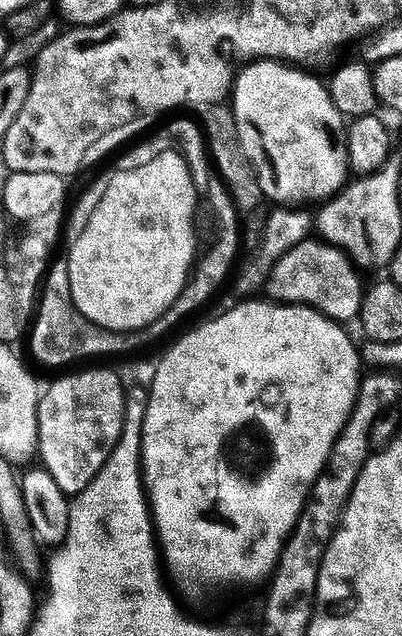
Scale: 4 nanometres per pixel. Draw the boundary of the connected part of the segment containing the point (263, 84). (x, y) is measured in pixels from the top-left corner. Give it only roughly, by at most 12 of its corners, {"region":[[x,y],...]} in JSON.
{"region":[[280,60],[235,75],[284,204],[320,204],[350,178],[329,87]]}

